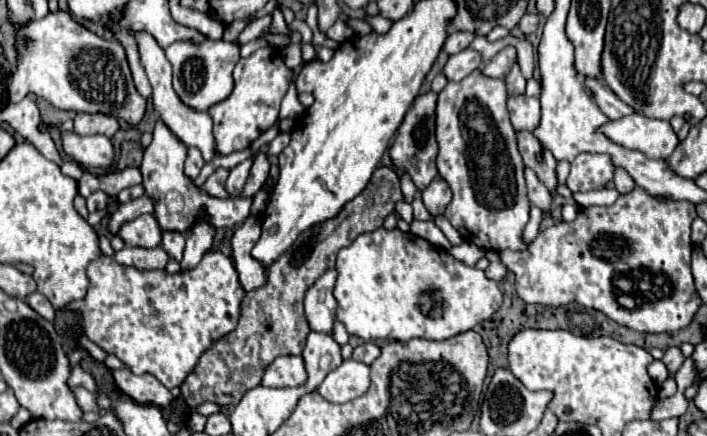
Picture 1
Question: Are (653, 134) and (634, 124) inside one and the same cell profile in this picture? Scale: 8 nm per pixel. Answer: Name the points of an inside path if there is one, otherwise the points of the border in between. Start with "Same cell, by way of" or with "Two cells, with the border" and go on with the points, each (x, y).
Same cell, by way of (641, 136)

